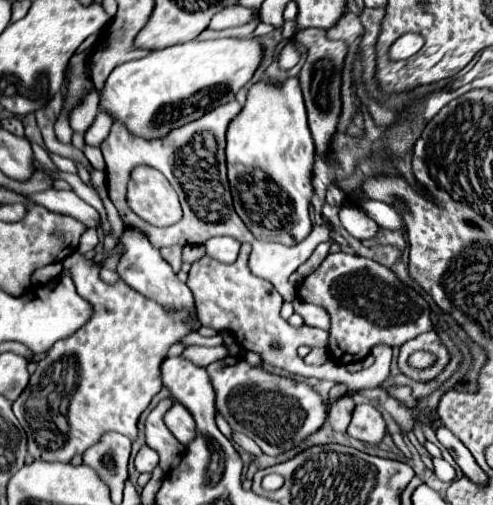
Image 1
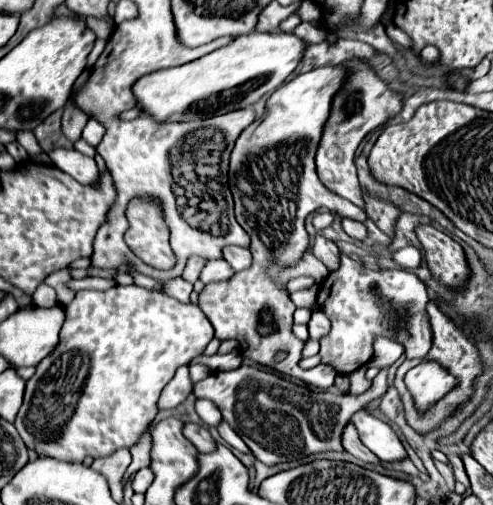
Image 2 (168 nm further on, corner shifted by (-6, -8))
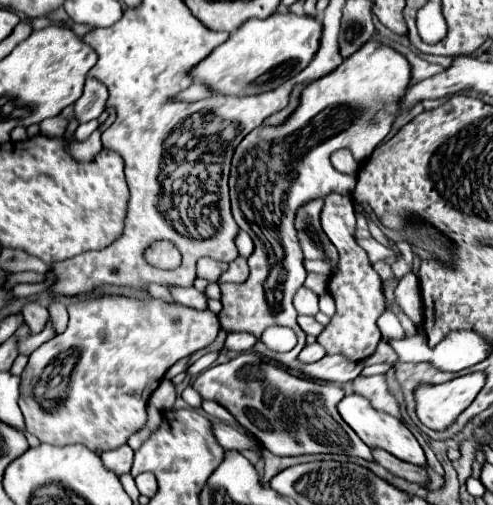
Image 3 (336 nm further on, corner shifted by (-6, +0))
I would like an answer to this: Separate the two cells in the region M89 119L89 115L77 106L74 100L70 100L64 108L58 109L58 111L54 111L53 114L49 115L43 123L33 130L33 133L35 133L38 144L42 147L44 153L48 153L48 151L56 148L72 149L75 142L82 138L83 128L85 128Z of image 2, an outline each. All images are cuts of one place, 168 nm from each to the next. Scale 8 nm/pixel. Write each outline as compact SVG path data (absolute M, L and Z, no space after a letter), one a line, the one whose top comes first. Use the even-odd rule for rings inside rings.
M70 100L66 103L62 114L62 133L75 144L79 138L82 138L83 128L89 119L89 115L77 106L74 100Z
M64 108L54 111L53 114L49 115L43 123L33 130L33 133L35 133L34 135L39 142L38 144L42 147L44 153L48 153L48 151L56 148L74 148L73 142L70 139L67 139L64 133L62 133L63 110Z

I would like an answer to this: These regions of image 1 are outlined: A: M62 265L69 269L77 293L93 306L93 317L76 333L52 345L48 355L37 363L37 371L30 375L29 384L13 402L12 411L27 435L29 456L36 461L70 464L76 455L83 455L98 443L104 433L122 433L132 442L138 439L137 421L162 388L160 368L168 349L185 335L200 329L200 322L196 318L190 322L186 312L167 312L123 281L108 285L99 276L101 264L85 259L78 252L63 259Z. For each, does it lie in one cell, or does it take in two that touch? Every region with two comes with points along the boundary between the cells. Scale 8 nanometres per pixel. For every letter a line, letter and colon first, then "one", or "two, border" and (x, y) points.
A: one

